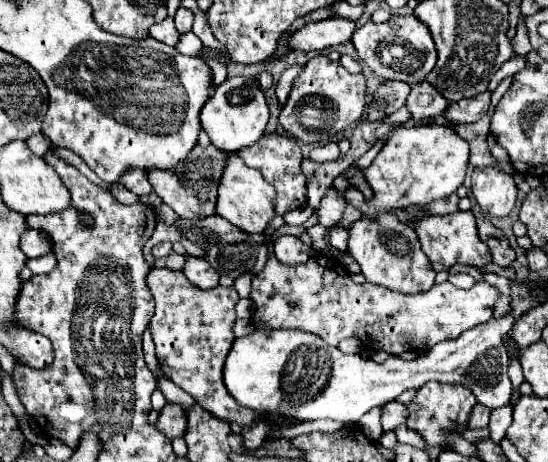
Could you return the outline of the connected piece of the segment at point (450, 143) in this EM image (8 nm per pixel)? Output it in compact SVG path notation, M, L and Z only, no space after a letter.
M416 123L394 129L372 165L364 169L364 177L374 189L374 197L364 201L356 189L346 191L346 201L366 213L366 219L350 225L348 239L348 251L362 267L366 281L384 285L396 293L424 293L434 285L436 273L432 271L428 257L424 257L416 231L398 229L400 221L390 211L404 205L426 205L434 199L452 195L464 183L468 159L468 141L448 125Z

